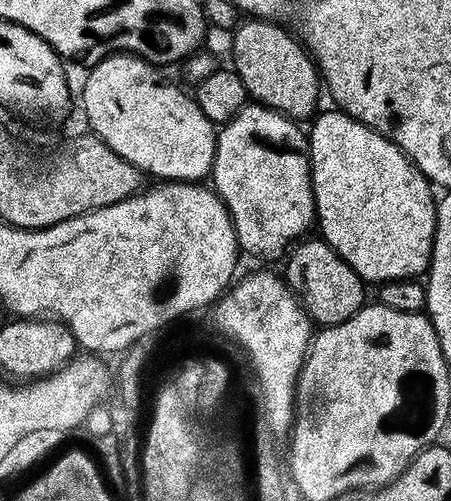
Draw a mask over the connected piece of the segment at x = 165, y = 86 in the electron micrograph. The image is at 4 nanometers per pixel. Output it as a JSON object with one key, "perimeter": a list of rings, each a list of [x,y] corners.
{"perimeter":[[[117,52],[116,55],[108,56],[105,60],[99,60],[97,64],[91,65],[91,67],[87,69],[87,72],[88,77],[84,80],[84,116],[88,119],[89,126],[92,127],[89,128],[91,135],[95,136],[96,139],[100,140],[106,146],[110,146],[110,150],[114,150],[114,154],[126,158],[126,162],[138,166],[141,172],[147,174],[149,177],[157,176],[156,180],[160,182],[200,182],[211,173],[214,154],[216,153],[216,133],[218,128],[217,125],[212,123],[210,118],[206,118],[206,114],[202,114],[195,95],[188,93],[187,96],[178,85],[171,84],[171,82],[160,73],[163,71],[161,71],[157,65],[151,64],[148,60],[143,60],[141,56],[134,56],[127,52]]]}

